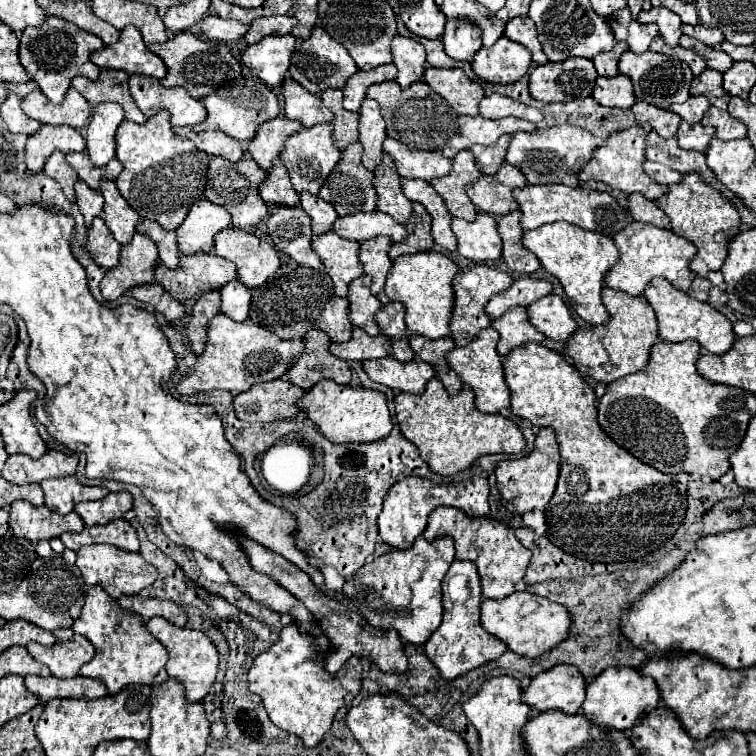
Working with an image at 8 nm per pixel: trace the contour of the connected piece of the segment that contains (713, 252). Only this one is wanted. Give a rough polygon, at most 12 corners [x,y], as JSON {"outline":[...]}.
{"outline":[[698,174],[658,208],[696,246],[690,270],[720,270],[740,232],[736,208]]}

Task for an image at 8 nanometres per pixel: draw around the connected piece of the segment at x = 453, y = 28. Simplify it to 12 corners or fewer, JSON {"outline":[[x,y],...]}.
{"outline":[[448,20],[444,50],[454,60],[472,60],[482,48],[480,28]]}

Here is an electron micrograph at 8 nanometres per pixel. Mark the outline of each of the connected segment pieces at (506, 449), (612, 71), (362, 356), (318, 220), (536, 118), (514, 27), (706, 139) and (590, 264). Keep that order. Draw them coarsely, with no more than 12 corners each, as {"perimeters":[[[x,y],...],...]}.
{"perimeters":[[[432,378],[396,394],[400,432],[440,476],[520,454],[520,428]],[[616,42],[610,52],[594,58],[600,76],[616,76],[618,60],[628,50],[626,42]],[[360,328],[344,344],[332,342],[330,352],[342,360],[384,358],[390,340]],[[300,194],[314,236],[332,230],[338,214],[326,200]],[[496,94],[484,96],[480,116],[490,120],[514,116],[538,124],[540,110]],[[528,16],[506,22],[510,40],[526,46],[536,64],[548,58]],[[682,122],[680,148],[706,152],[712,126]],[[568,222],[522,244],[560,280],[570,308],[608,322],[600,292],[618,262],[612,238]]]}

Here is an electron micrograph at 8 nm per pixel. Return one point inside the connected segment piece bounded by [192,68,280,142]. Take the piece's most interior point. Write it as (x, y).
(238, 108)

